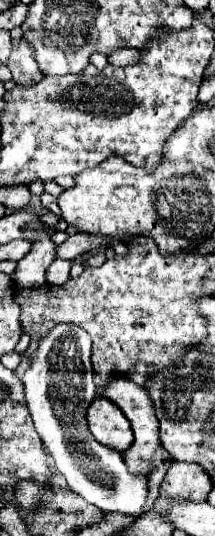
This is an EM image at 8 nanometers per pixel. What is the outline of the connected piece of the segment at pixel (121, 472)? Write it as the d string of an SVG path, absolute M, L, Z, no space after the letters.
M57 324L39 340L35 352L29 356L29 368L21 376L25 402L35 430L47 452L53 456L57 472L67 480L67 486L99 510L139 518L145 514L143 508L149 494L149 480L141 474L131 474L123 454L99 444L87 430L85 412L97 396L93 378L89 334L75 324Z

